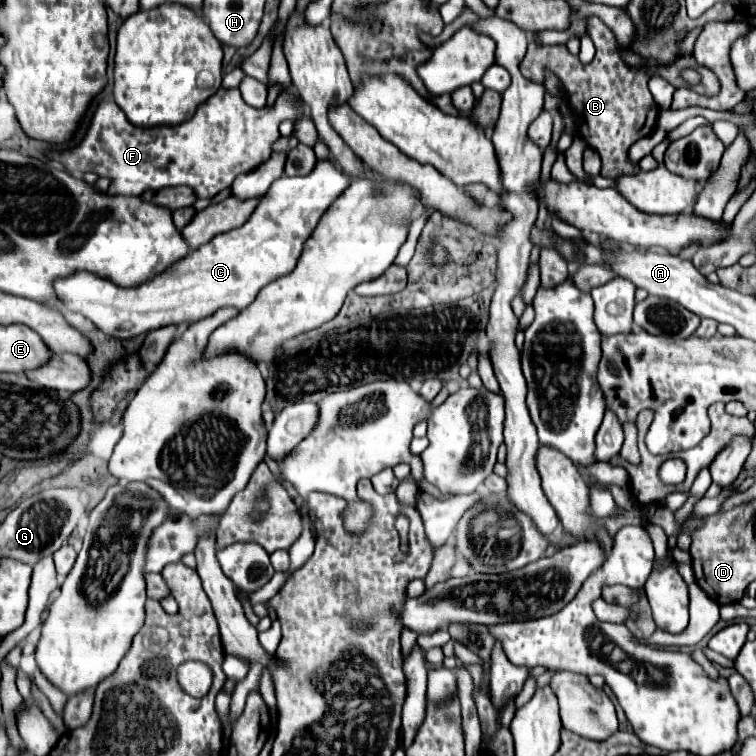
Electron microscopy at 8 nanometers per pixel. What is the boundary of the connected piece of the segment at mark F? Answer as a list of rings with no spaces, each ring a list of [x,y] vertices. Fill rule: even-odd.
[[[220,89],[204,105],[200,105],[200,109],[196,111],[196,115],[190,121],[184,121],[180,125],[170,125],[170,127],[156,125],[152,129],[144,129],[144,127],[134,127],[124,117],[124,111],[114,101],[102,101],[98,105],[98,109],[94,111],[92,123],[90,123],[82,143],[70,151],[64,151],[64,153],[50,153],[50,157],[64,163],[68,171],[80,171],[80,173],[92,171],[92,173],[98,173],[100,177],[110,177],[112,185],[110,185],[108,193],[112,193],[112,195],[142,195],[148,189],[158,191],[162,187],[188,185],[188,187],[196,189],[198,197],[214,197],[222,189],[230,187],[232,181],[240,173],[248,173],[248,171],[256,169],[260,163],[264,163],[272,153],[272,145],[280,137],[278,125],[284,119],[296,121],[296,109],[304,109],[304,107],[306,105],[302,101],[296,101],[296,105],[292,105],[292,101],[288,101],[288,97],[278,97],[272,107],[254,109],[248,103],[244,103],[244,99],[240,97],[240,91]]]

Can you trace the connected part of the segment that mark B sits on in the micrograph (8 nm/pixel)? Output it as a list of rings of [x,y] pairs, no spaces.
[[[590,17],[588,19],[588,35],[594,41],[596,47],[596,57],[592,63],[584,65],[580,63],[578,57],[574,57],[566,45],[548,45],[548,47],[538,47],[534,43],[528,45],[528,53],[520,63],[520,73],[526,79],[532,79],[536,83],[544,81],[544,71],[550,69],[554,71],[560,81],[564,83],[564,91],[568,95],[570,107],[574,111],[574,121],[578,133],[584,137],[584,141],[600,153],[602,159],[602,177],[620,177],[620,175],[630,175],[638,173],[640,167],[638,163],[632,163],[628,157],[630,147],[650,135],[656,127],[658,119],[658,107],[648,91],[648,79],[650,75],[638,69],[628,67],[620,53],[618,53],[618,41],[614,33],[598,19]]]

